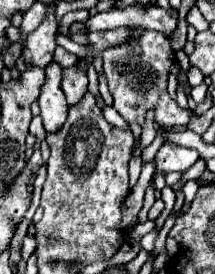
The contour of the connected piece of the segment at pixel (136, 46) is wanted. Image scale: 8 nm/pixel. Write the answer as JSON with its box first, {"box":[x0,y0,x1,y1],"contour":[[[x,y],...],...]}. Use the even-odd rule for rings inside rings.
{"box":[102,31,190,129],"contour":[[[144,31],[144,35],[138,41],[130,41],[118,47],[110,47],[102,51],[104,59],[104,75],[108,79],[110,93],[114,97],[114,109],[126,119],[144,123],[146,111],[156,111],[156,123],[170,129],[184,129],[190,121],[190,111],[180,109],[174,99],[166,93],[168,87],[168,69],[174,63],[174,53],[170,49],[168,37],[162,37],[162,33]]]}

